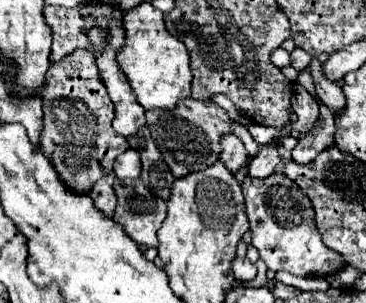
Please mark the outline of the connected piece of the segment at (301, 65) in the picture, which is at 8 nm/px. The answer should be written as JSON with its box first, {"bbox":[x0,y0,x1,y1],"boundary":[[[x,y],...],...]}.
{"bbox":[290,48,312,70],"boundary":[[[294,48],[294,52],[290,56],[292,56],[292,66],[296,70],[304,70],[310,64],[310,60],[312,60],[312,56],[306,50],[302,50],[302,48]]]}

